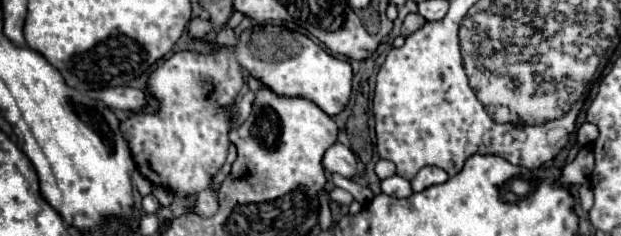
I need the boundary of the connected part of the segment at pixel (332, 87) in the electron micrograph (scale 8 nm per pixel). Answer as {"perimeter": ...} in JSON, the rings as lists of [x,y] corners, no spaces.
{"perimeter":[[[279,25],[245,29],[235,47],[219,47],[209,55],[201,55],[195,51],[173,53],[147,79],[147,93],[159,101],[159,109],[153,113],[139,111],[137,115],[135,113],[129,115],[129,119],[121,121],[121,135],[129,145],[129,151],[133,155],[139,173],[147,177],[153,185],[171,191],[175,197],[187,199],[193,195],[195,199],[193,211],[201,217],[213,217],[219,207],[219,193],[211,189],[211,181],[227,159],[227,149],[229,149],[227,133],[233,127],[233,119],[237,117],[235,97],[243,87],[243,69],[247,69],[273,93],[285,97],[309,99],[327,115],[341,113],[351,97],[351,79],[353,79],[351,65],[347,61],[331,57],[327,51],[323,51],[303,33],[289,31]]]}

